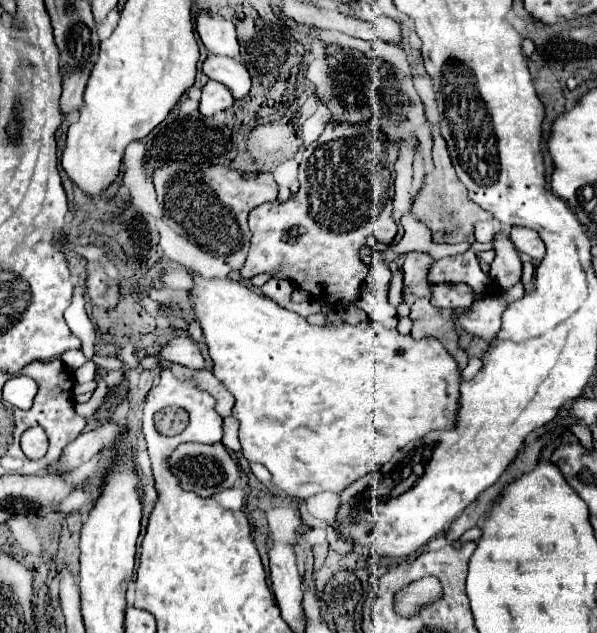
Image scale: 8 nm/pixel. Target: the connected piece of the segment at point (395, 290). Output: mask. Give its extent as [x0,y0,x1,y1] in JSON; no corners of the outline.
[389,271,403,308]

